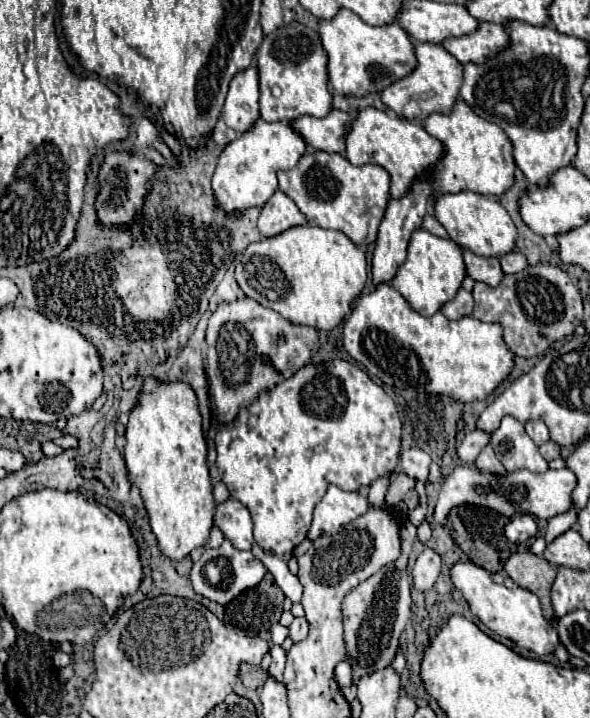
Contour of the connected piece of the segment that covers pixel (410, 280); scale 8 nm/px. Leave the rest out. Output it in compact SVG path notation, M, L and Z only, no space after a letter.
M415 229L409 241L407 259L399 265L395 277L389 281L393 289L397 289L409 307L425 317L433 315L441 309L441 305L455 297L457 289L461 287L461 281L465 277L465 263L461 257L461 249L451 239L441 239L431 235L425 229Z

